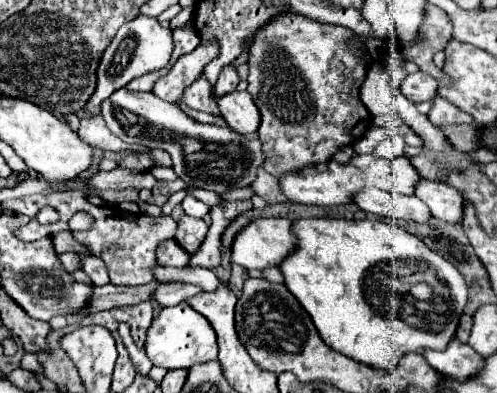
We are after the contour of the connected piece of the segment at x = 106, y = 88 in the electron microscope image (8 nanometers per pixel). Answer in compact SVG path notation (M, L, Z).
M137 16L135 20L123 24L123 28L117 32L117 36L113 38L113 42L107 46L101 62L99 62L99 70L97 70L97 90L95 94L89 98L87 106L83 108L81 114L99 114L99 106L105 98L109 98L115 90L127 86L133 78L163 68L169 62L169 56L173 52L173 32L169 28L163 28L161 22L157 18L151 16Z

